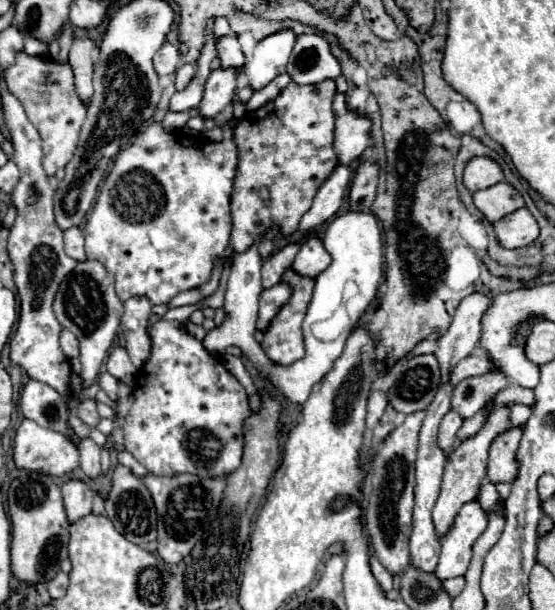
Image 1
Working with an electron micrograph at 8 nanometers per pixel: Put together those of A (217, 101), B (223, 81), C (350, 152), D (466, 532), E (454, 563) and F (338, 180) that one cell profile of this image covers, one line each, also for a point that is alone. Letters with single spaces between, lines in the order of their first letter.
A B
C
D E
F

